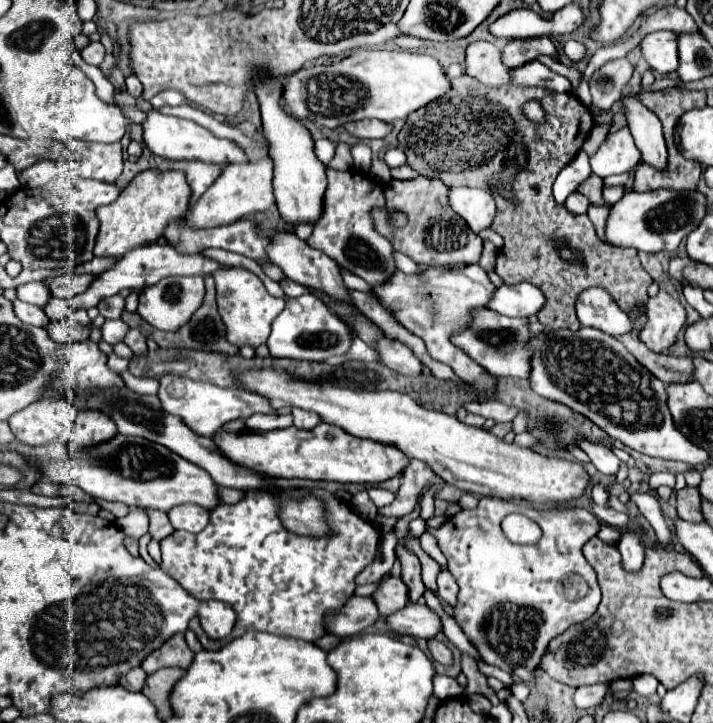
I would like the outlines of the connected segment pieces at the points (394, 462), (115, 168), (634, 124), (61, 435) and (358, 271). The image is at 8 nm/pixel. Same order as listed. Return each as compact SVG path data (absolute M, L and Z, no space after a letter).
M319 423L309 431L297 427L275 429L267 433L219 431L213 439L217 449L229 461L247 469L255 469L259 475L265 477L325 479L339 483L381 483L393 475L399 475L409 463L409 459L401 457L401 453L397 453L397 449L393 449L391 445L353 437L341 427L327 423Z
M89 143L85 151L85 177L115 183L123 171L121 143Z
M629 95L621 99L627 107L627 123L633 131L633 139L641 149L643 163L655 167L657 171L667 171L667 147L661 131L661 121L655 113L651 113L645 105Z
M39 399L13 413L7 423L15 439L25 445L45 445L51 441L67 443L71 439L75 407L67 399Z
M327 169L327 191L323 197L323 211L313 229L313 235L307 239L311 247L321 249L341 267L349 269L351 273L365 279L369 285L379 285L395 271L393 263L393 247L391 243L381 237L369 217L373 207L383 207L383 185L365 173L357 173L355 169L349 171L335 171Z

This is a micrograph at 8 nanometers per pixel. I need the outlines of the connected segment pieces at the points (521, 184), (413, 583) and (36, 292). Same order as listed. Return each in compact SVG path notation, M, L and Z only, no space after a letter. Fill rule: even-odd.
M461 75L453 79L453 89L445 97L439 97L437 101L425 105L425 109L417 109L417 113L411 113L407 117L399 133L399 147L407 155L407 165L411 165L419 175L441 179L449 187L483 187L491 191L497 203L497 215L491 229L499 233L505 241L497 253L495 271L509 285L531 281L545 293L545 297L549 297L545 309L537 315L543 325L547 325L549 329L559 329L559 323L567 323L565 319L561 319L565 315L559 313L559 307L567 307L567 299L575 299L581 291L589 287L603 287L611 293L621 311L631 313L631 309L639 305L639 317L633 321L633 329L625 335L617 335L617 341L621 341L633 353L633 357L665 385L669 381L691 381L691 359L677 359L665 353L655 353L639 337L647 323L647 289L653 279L641 267L637 251L617 249L613 245L603 243L587 215L571 215L565 207L555 205L551 191L555 177L565 165L571 163L571 159L575 159L593 125L595 123L591 111L573 93L549 93L541 87L517 85L509 85L509 89L495 89L481 85L477 79ZM529 99L539 99L543 103L547 111L545 125L535 125L523 117L521 105Z
M397 545L395 547L395 555L397 559L401 561L401 577L405 581L405 585L409 587L409 597L411 597L411 603L417 603L417 599L423 595L425 591L425 585L421 581L421 561L417 559L417 555L413 555L405 545Z
M35 281L35 283L25 283L21 287L17 287L17 297L25 303L31 303L31 305L47 305L49 299L51 299L51 291L49 287L45 285L45 281Z

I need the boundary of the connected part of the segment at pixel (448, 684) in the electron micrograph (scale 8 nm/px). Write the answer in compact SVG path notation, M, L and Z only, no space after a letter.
M435 675L433 679L433 687L435 687L435 695L439 699L449 699L449 697L465 697L465 687L457 683L457 679L447 677L447 675Z

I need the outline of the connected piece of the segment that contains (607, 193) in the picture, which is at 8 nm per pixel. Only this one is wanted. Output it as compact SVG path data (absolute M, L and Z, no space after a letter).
M617 185L617 187L603 187L603 199L605 199L607 205L617 203L617 201L623 197L623 193L625 193L623 185Z

